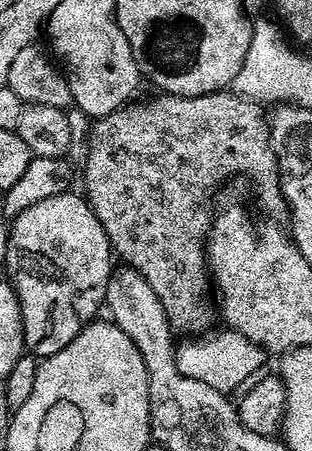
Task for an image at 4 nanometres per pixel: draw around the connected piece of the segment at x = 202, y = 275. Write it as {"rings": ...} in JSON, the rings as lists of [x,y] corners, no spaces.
{"rings":[[[232,90],[212,91],[210,95],[196,95],[187,97],[186,95],[170,95],[168,93],[157,93],[154,99],[145,99],[142,103],[130,101],[125,106],[120,107],[115,113],[107,117],[96,120],[89,131],[89,156],[85,159],[85,191],[84,198],[88,199],[90,209],[99,217],[99,225],[109,238],[110,248],[118,256],[122,255],[124,262],[132,267],[134,271],[143,276],[147,285],[155,289],[155,297],[159,297],[159,305],[163,305],[163,313],[167,313],[169,328],[178,336],[193,337],[198,333],[205,333],[209,327],[209,303],[211,307],[211,276],[207,270],[207,236],[211,226],[211,211],[205,208],[205,202],[209,199],[209,194],[216,189],[220,183],[225,183],[228,179],[233,179],[236,175],[242,175],[249,179],[253,186],[253,191],[257,194],[257,203],[269,215],[277,215],[286,210],[285,198],[281,196],[281,182],[277,172],[277,158],[273,152],[273,146],[269,140],[269,121],[266,112],[261,112],[262,104],[254,101],[240,93]]]}

